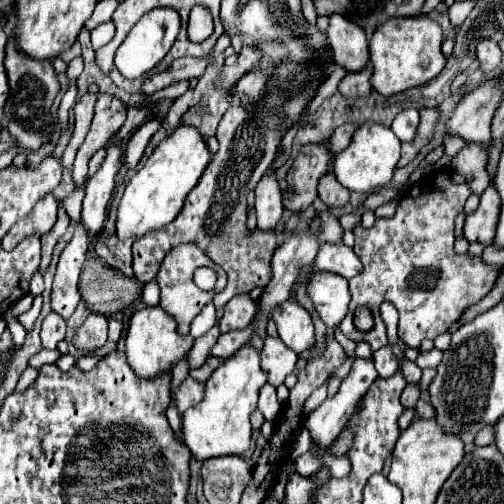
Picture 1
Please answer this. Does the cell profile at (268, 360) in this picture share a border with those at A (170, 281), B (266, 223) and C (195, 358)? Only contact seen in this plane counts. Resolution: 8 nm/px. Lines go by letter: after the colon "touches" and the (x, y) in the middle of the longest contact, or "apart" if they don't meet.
A: apart
B: apart
C: apart

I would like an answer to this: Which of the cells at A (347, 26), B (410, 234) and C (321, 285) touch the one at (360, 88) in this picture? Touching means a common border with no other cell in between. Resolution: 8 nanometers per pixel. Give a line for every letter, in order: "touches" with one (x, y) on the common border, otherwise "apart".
A: touches (360, 68)
B: apart
C: apart

